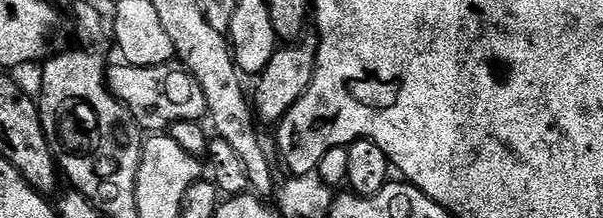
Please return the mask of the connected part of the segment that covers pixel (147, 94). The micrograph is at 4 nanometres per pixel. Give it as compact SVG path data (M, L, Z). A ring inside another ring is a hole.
M118 61L115 67L114 64L107 66L106 87L129 109L130 116L146 133L162 133L174 123L196 123L207 118L204 89L200 89L200 81L196 81L187 67L177 61L147 67Z

